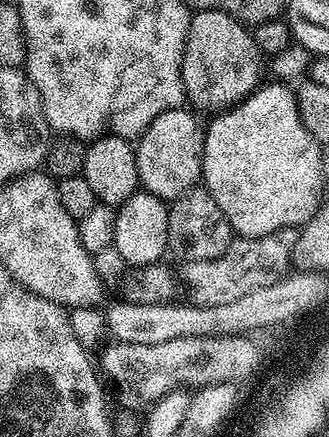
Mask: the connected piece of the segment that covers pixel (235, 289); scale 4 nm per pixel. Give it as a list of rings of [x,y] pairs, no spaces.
[[[287,227],[253,239],[236,237],[226,249],[226,253],[210,261],[187,264],[188,283],[196,290],[195,298],[204,305],[229,303],[238,301],[238,297],[246,297],[246,293],[254,293],[254,289],[277,283],[289,270],[297,234],[297,228]]]

